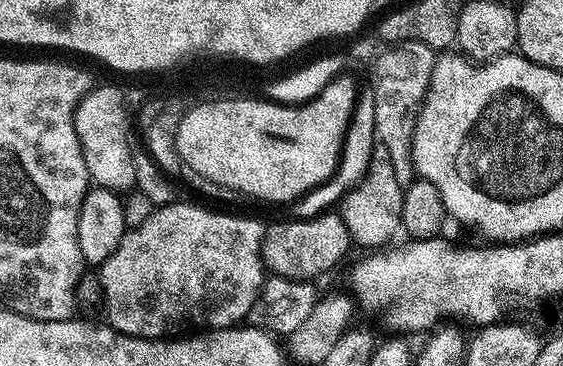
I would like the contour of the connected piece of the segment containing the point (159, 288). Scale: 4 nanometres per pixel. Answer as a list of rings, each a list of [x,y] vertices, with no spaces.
[[[163,205],[154,208],[145,223],[126,232],[119,247],[100,266],[99,276],[105,292],[103,310],[108,324],[132,337],[164,338],[180,325],[194,325],[194,330],[227,329],[244,322],[257,301],[267,270],[261,258],[261,244],[266,226],[253,217],[216,213],[201,205]]]

